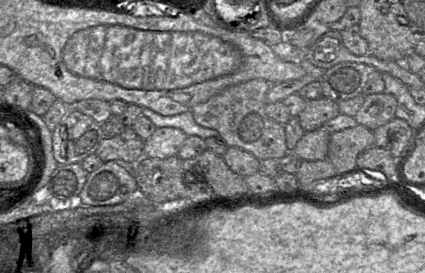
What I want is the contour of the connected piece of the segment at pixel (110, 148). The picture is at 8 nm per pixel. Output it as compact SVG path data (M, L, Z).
M126 127L120 135L102 140L95 154L104 163L116 161L134 166L144 156L144 141L132 127Z

